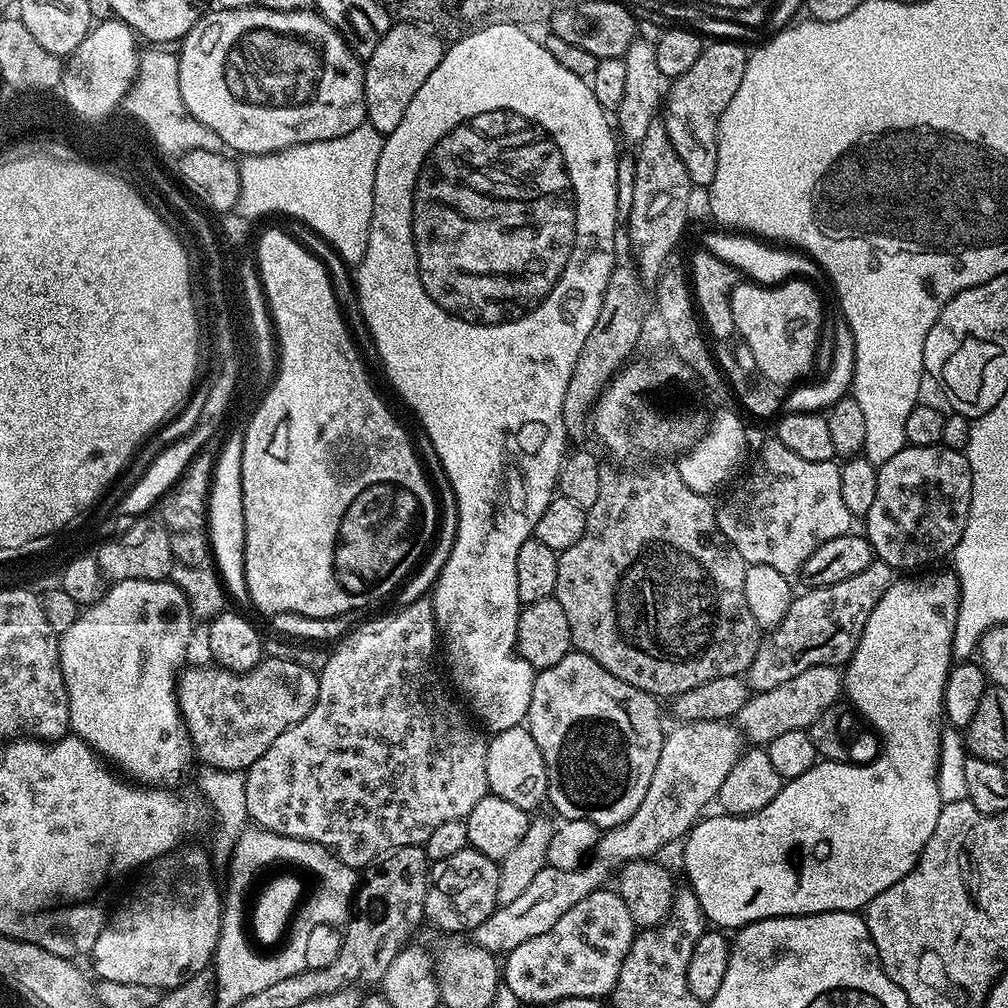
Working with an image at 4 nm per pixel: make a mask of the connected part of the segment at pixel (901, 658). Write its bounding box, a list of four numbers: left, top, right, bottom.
[684,570,960,930]

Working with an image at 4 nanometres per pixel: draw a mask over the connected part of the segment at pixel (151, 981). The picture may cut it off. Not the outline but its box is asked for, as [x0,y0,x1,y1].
[90,846,222,990]

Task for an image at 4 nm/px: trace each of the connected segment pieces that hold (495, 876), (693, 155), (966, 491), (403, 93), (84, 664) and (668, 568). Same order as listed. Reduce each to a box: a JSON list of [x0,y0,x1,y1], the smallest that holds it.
[[424,846,499,933],[662,40,749,186],[866,444,972,570],[364,22,446,134],[60,579,194,786],[554,470,762,698]]

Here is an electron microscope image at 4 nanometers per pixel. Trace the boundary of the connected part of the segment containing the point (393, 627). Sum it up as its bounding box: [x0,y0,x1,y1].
[245,598,489,870]

